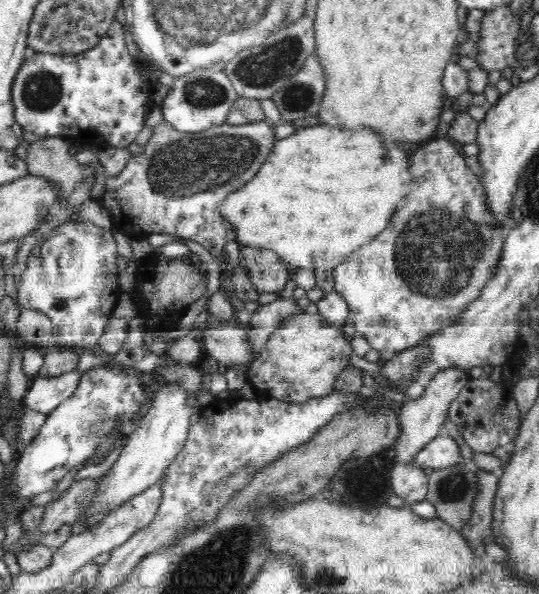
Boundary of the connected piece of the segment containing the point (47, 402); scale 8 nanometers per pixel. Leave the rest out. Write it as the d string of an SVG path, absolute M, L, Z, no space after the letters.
M75 368L58 377L37 375L30 380L24 403L28 408L48 416L64 400L72 397L83 373Z

